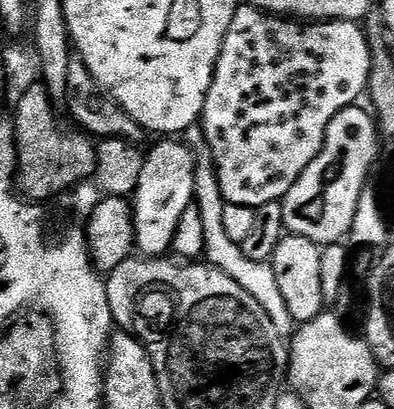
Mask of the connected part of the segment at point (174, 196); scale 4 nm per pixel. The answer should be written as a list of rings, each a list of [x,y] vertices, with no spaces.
[[[164,138],[161,144],[153,146],[140,161],[140,173],[136,183],[136,191],[131,197],[132,225],[136,235],[134,248],[141,257],[160,258],[171,249],[174,240],[174,230],[178,228],[178,221],[182,214],[193,207],[196,196],[196,164],[192,161],[192,152],[184,144],[175,144],[175,139]]]

